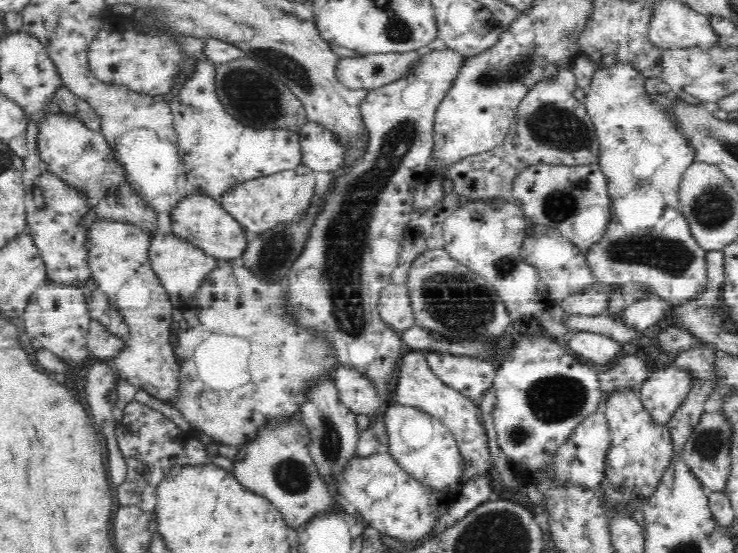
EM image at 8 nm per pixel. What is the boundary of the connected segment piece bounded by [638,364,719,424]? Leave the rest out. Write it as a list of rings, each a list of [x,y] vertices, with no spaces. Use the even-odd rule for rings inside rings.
[[[714,364],[710,370],[712,378],[701,380],[688,368],[658,368],[638,387],[640,399],[656,422],[667,424],[678,407],[689,398],[689,394],[696,390],[696,385],[706,381],[718,382],[718,371]]]

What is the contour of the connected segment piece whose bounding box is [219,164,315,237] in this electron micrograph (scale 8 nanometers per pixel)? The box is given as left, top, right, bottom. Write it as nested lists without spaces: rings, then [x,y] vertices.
[[[300,164],[290,170],[234,184],[219,198],[219,203],[253,237],[260,232],[268,231],[275,224],[295,220],[300,212],[308,208],[314,196],[314,185],[314,171]]]

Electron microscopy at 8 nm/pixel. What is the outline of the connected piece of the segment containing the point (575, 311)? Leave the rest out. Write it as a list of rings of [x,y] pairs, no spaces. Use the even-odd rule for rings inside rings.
[[[594,288],[592,292],[582,296],[570,296],[569,300],[562,302],[562,308],[566,310],[568,316],[578,316],[579,319],[589,319],[592,316],[606,314],[608,306],[609,292],[604,288]]]

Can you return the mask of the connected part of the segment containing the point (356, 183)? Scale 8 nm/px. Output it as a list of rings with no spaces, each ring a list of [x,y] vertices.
[[[442,50],[424,58],[421,66],[408,79],[387,84],[376,91],[369,91],[361,102],[361,117],[369,132],[369,143],[357,166],[337,184],[336,192],[328,207],[321,212],[313,226],[312,239],[298,262],[292,268],[289,298],[298,310],[302,325],[325,332],[337,349],[339,366],[352,367],[371,383],[380,404],[394,403],[390,378],[402,364],[402,337],[390,329],[380,317],[378,301],[380,292],[391,284],[391,277],[398,265],[405,240],[405,230],[411,221],[416,198],[416,187],[426,176],[426,162],[433,148],[435,112],[448,92],[454,75],[464,62],[458,54]]]

